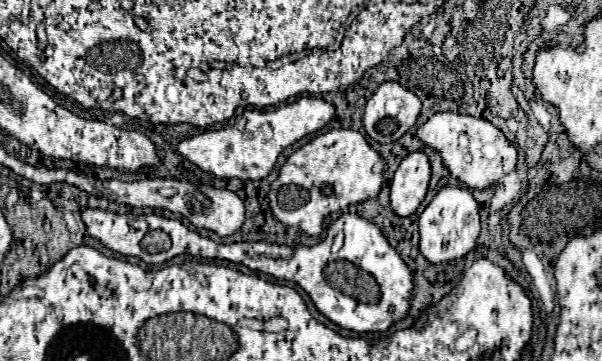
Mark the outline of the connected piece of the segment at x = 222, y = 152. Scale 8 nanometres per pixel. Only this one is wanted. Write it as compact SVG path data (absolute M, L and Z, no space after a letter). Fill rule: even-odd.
M300 97L294 103L286 103L272 111L245 110L243 116L246 125L242 131L238 131L234 125L224 125L220 129L210 129L194 137L186 137L176 145L176 153L198 165L202 171L222 179L264 179L272 171L278 155L288 145L308 133L322 129L332 119L332 115L334 107L316 97Z

